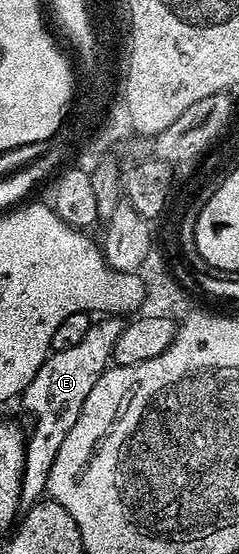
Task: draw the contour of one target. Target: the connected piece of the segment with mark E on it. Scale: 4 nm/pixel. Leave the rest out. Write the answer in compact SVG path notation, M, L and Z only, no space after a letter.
M116 314L97 320L100 320L97 324L96 321L89 323L85 336L75 346L49 354L22 393L24 408L32 419L32 432L30 428L26 436L21 505L31 506L47 493L50 466L54 466L54 458L58 458L58 449L62 447L66 434L70 434L74 422L78 422L78 414L82 414L82 406L86 406L90 390L94 390L98 378L102 378L104 371L110 367L114 342L118 342L118 334L122 334L125 321Z

